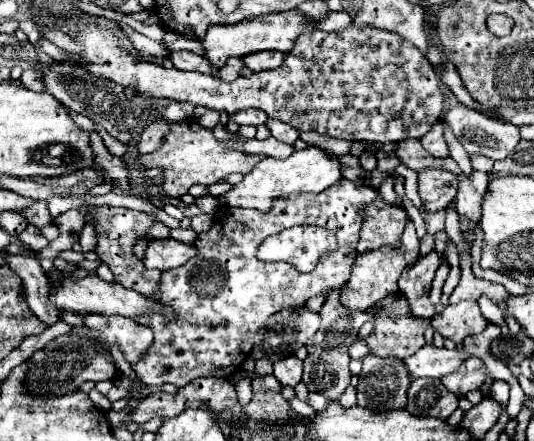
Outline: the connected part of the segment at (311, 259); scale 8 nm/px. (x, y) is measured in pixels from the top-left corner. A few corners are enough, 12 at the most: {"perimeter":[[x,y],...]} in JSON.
{"perimeter":[[292,226],[268,236],[262,262],[288,262],[312,272],[336,250],[330,230]]}

